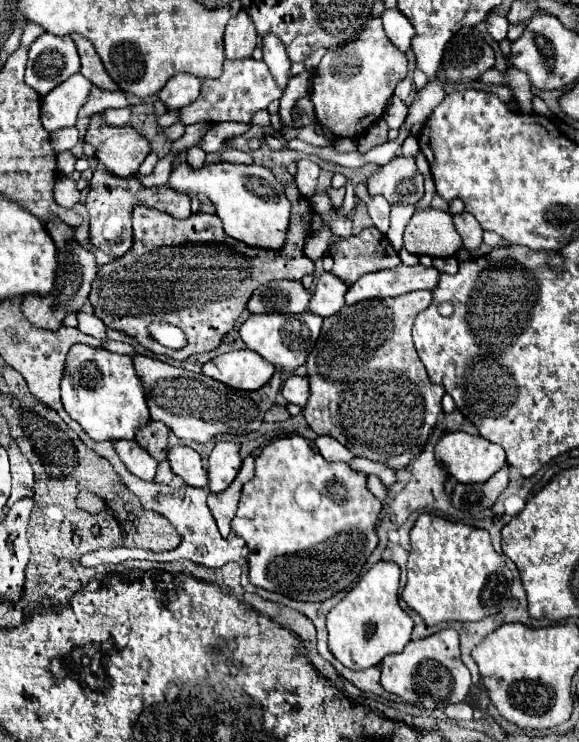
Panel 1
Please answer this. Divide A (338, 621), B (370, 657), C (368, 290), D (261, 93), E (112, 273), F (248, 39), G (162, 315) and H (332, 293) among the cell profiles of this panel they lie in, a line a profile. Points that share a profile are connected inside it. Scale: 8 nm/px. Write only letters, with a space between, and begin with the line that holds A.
A B
C
D
E G
F
H

